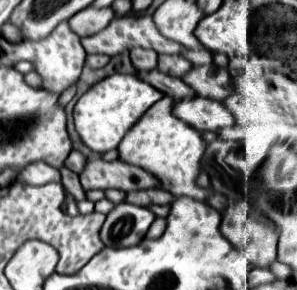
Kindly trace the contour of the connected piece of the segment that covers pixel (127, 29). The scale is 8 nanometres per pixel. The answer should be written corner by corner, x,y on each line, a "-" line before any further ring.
122,16
114,18
108,28
100,34
82,38
84,50
88,54
108,54
116,56
132,48
150,48
158,54
182,54
188,48
178,42
164,38
156,28
152,16

